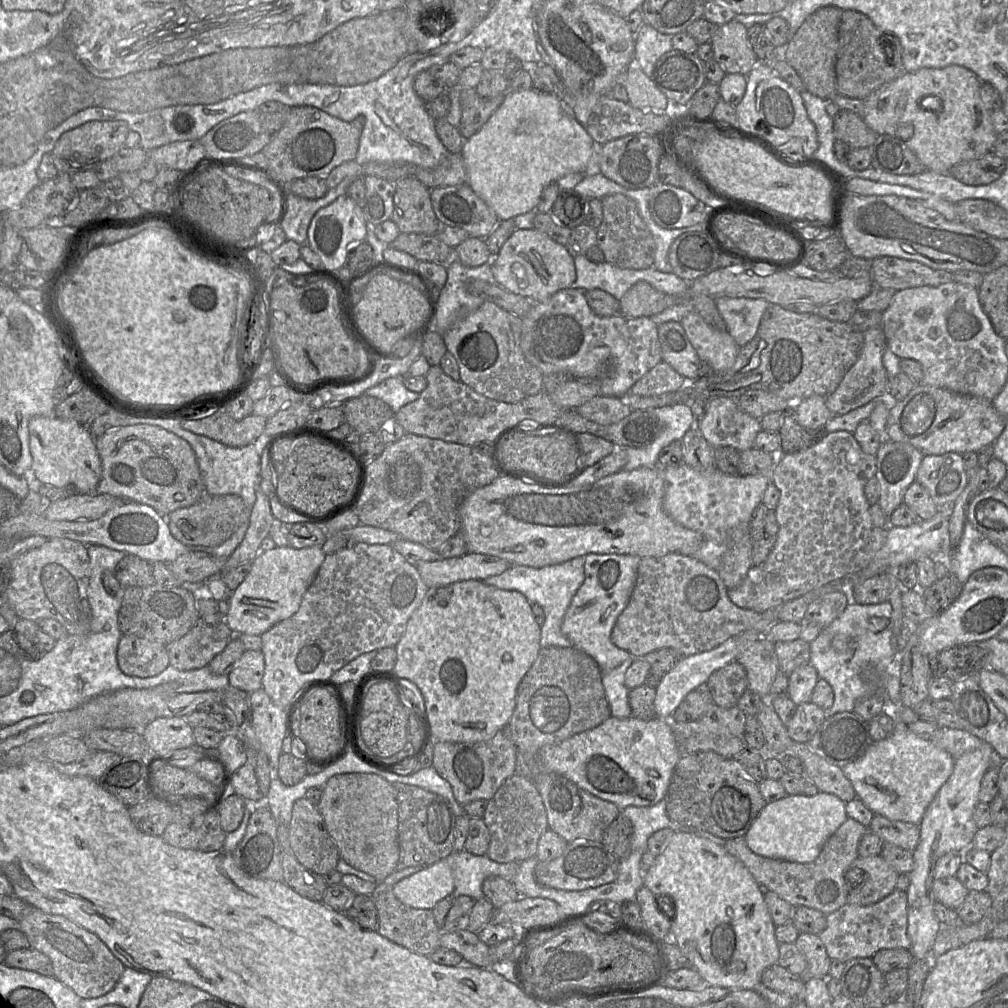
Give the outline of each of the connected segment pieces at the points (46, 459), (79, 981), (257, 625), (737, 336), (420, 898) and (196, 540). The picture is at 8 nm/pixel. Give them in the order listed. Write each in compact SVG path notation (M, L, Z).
M35 416L28 423L31 471L42 485L70 488L78 494L93 494L102 474L101 459L88 425L74 420Z
M35 908L19 924L19 930L28 938L30 948L50 959L53 977L72 989L81 999L97 998L111 991L125 969L95 934L63 916L47 914Z
M320 546L296 549L275 547L259 552L251 561L249 574L231 593L225 623L235 634L262 635L281 621L293 616L312 584L327 554Z
M720 297L715 301L727 325L727 331L739 347L743 347L754 338L761 318L770 305L764 299L745 297Z
M446 858L421 869L393 885L395 897L417 909L433 909L454 891L452 867Z
M205 495L197 503L179 508L167 516L171 535L186 546L214 547L225 542L244 522L250 511L243 499L237 495Z

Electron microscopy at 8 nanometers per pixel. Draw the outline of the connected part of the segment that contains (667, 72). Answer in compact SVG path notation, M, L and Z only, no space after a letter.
M672 49L657 61L651 80L666 96L688 105L693 95L707 82L704 62L694 53Z

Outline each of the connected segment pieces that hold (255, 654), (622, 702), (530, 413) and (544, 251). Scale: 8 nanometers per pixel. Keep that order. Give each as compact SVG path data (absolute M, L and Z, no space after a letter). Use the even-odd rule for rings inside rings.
M246 650L228 674L230 686L252 693L262 688L264 655L261 650Z
M630 657L616 668L603 672L602 682L611 708L611 715L617 718L632 716L632 709L629 703L631 689L625 684L625 674L634 659L637 658Z
M440 365L430 367L426 380L427 386L419 393L418 399L403 406L395 414L395 419L406 433L475 446L480 442L491 442L504 429L525 418L536 422L556 422L563 412L543 390L516 403L487 398L461 381L453 380Z
M535 228L517 229L490 264L496 283L533 303L543 302L556 292L572 287L576 280L574 258L566 247Z

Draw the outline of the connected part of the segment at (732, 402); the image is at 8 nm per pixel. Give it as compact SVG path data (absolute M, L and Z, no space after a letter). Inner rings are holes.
M731 397L711 398L704 415L696 421L696 426L712 447L733 447L739 452L754 447L755 438L762 430L760 419L743 411L736 399Z

